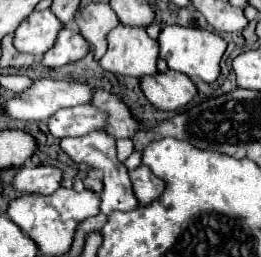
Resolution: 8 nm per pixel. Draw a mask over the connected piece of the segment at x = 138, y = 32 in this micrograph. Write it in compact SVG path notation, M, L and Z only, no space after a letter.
M119 24L107 36L109 48L99 60L101 68L119 76L153 76L157 74L159 42L149 38L143 28Z

